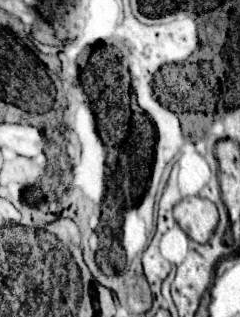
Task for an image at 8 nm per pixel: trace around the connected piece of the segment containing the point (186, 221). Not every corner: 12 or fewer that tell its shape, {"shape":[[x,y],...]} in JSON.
{"shape":[[194,196],[174,206],[192,240],[208,242],[218,224],[214,202]]}

